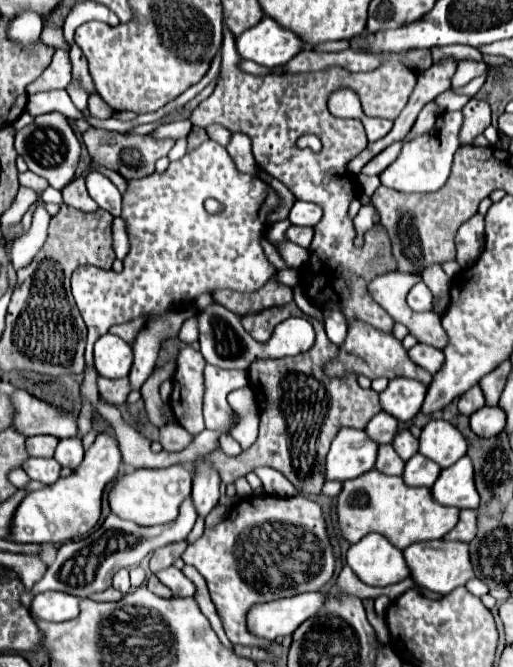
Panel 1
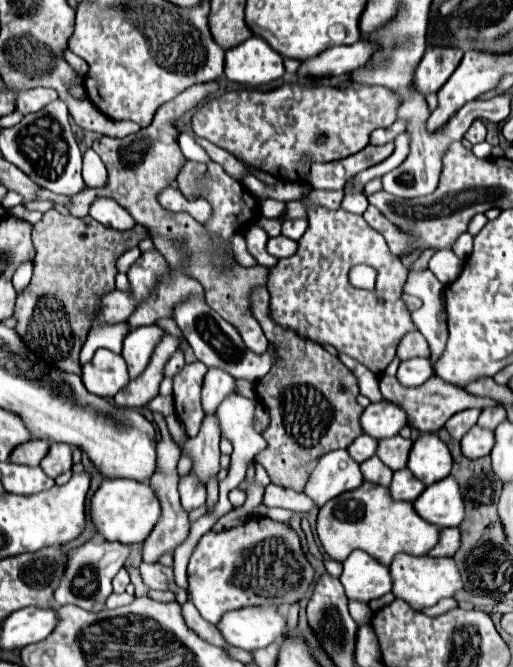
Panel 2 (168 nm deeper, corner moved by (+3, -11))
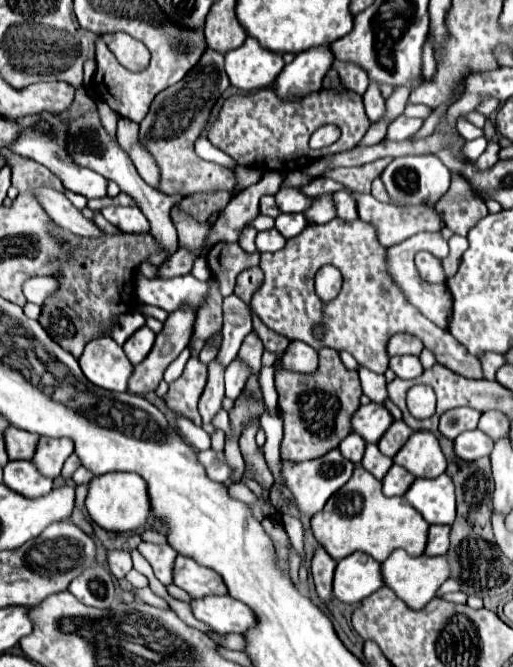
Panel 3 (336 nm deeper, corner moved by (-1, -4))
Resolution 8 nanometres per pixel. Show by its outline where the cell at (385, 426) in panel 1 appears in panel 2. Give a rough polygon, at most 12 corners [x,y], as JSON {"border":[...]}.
{"border":[[361,436],[347,448],[361,464],[377,454],[379,440]]}

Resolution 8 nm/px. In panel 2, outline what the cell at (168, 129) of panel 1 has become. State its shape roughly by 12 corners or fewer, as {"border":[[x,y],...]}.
{"border":[[179,134],[179,148],[187,160],[205,162],[209,156],[191,136]]}

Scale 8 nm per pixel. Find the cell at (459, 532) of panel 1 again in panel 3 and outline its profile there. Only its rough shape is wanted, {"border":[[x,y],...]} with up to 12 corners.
{"border":[[431,525],[425,555],[445,555],[449,527]]}

